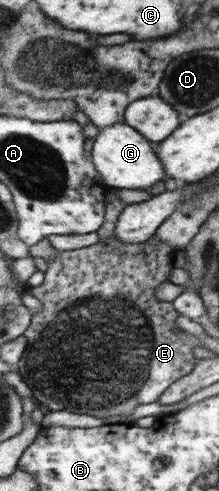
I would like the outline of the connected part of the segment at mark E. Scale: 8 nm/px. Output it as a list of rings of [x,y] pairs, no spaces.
[[[116,188],[109,189],[109,191],[105,195],[106,223],[97,231],[99,241],[91,246],[59,252],[55,258],[46,259],[47,270],[45,271],[44,285],[33,287],[30,291],[30,294],[42,303],[42,309],[33,313],[30,324],[25,328],[28,347],[26,347],[24,355],[22,355],[20,361],[17,363],[16,369],[32,390],[34,399],[45,411],[62,411],[62,409],[68,409],[68,411],[74,411],[74,413],[78,414],[88,413],[88,415],[94,415],[96,413],[98,417],[104,418],[118,414],[129,414],[138,406],[158,402],[174,382],[177,382],[180,377],[192,373],[192,370],[200,361],[196,358],[194,349],[196,347],[203,347],[202,341],[196,335],[192,335],[192,333],[186,331],[179,332],[178,325],[176,325],[176,319],[178,319],[179,315],[178,311],[174,309],[172,302],[160,301],[160,298],[156,297],[156,290],[165,281],[170,279],[170,275],[174,271],[176,249],[169,243],[156,238],[156,235],[148,241],[139,244],[120,241],[116,237],[116,234],[114,234],[114,226],[120,220],[120,215],[124,212],[127,203],[121,200],[121,197],[118,197],[119,192]]]

